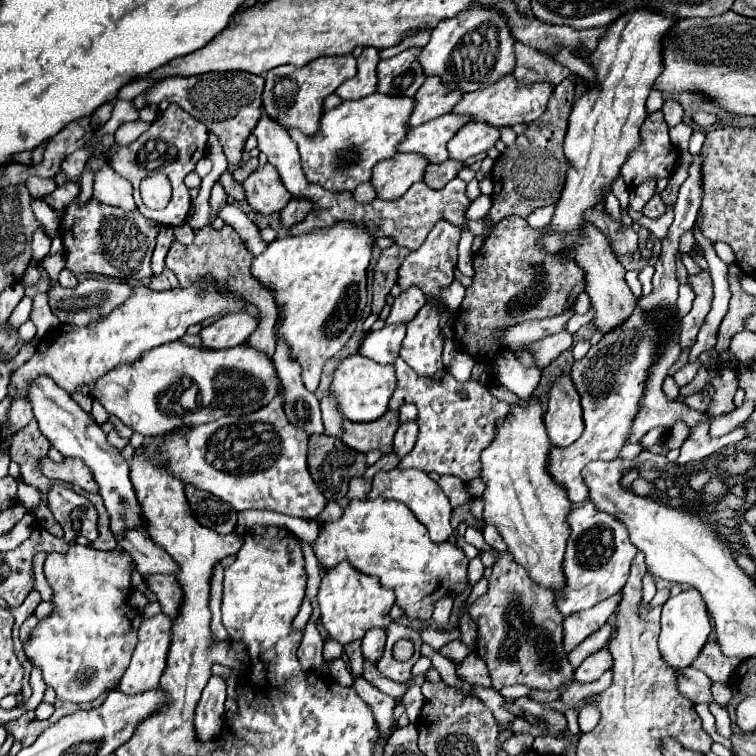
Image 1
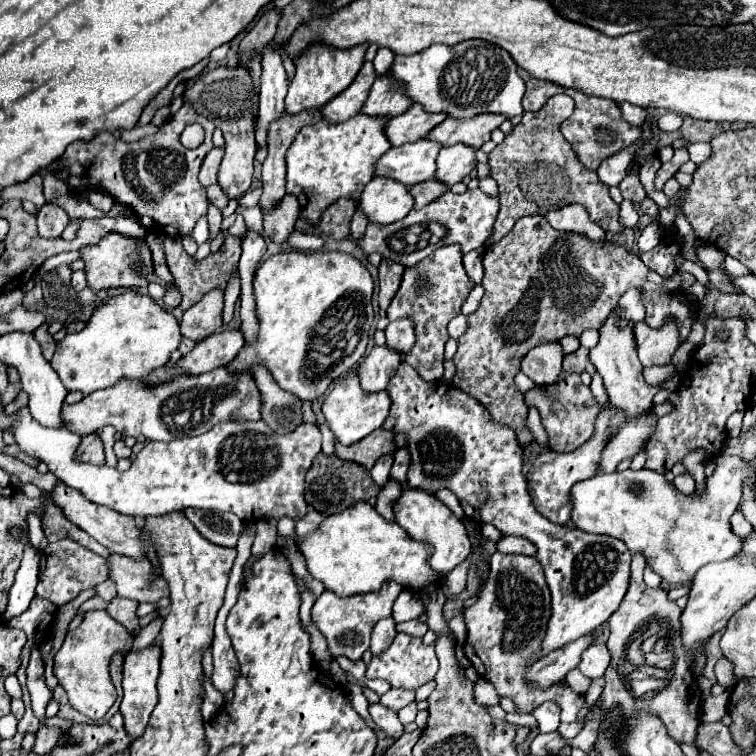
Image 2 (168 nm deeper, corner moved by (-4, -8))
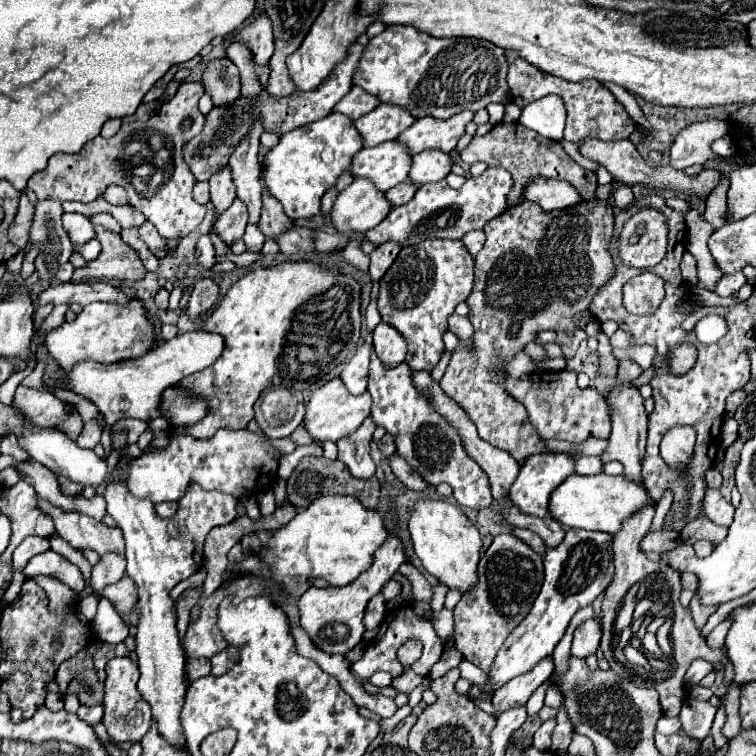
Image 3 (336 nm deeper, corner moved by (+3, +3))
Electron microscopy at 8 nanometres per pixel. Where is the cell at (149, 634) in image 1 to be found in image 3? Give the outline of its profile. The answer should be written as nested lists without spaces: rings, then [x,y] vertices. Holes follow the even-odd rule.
[[[114,657],[106,665],[106,681],[104,681],[104,717],[102,723],[108,731],[108,737],[112,743],[138,743],[150,729],[150,709],[148,703],[140,697],[136,683],[138,683],[138,665],[134,665],[128,657]]]

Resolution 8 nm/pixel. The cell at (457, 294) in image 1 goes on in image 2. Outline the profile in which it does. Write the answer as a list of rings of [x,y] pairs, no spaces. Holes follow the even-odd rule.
[[[473,250],[471,254],[463,256],[465,272],[473,284],[481,284],[481,278],[483,278],[483,264],[481,264],[483,258],[481,256],[483,256],[483,250]]]

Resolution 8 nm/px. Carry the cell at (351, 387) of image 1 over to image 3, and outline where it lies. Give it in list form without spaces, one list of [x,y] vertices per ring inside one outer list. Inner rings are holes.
[[[336,377],[332,381],[328,381],[326,385],[322,385],[320,389],[316,389],[306,405],[306,417],[304,417],[304,427],[310,433],[310,437],[314,441],[338,441],[350,433],[354,433],[362,421],[370,415],[370,405],[372,399],[368,397],[368,393],[360,395],[360,397],[352,397],[346,389],[344,383]]]

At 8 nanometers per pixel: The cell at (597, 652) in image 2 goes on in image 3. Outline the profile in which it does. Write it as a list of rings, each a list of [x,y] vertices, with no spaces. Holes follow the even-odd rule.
[[[596,619],[584,621],[576,631],[572,639],[572,655],[574,657],[588,657],[596,653],[600,645],[600,623]]]

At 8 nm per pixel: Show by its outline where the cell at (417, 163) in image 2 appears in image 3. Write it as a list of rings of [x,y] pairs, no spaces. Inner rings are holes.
[[[386,141],[376,147],[360,149],[352,159],[352,177],[368,177],[376,189],[382,193],[406,181],[408,165],[412,165],[412,157],[404,145],[396,141]]]

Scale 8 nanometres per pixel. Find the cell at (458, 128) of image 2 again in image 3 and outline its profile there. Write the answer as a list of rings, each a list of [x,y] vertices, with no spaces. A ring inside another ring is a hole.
[[[462,111],[448,121],[436,121],[432,117],[416,119],[412,127],[396,137],[396,141],[406,145],[410,155],[426,149],[440,149],[444,153],[450,153],[456,147],[458,139],[464,135],[464,127],[468,121],[472,121],[472,117],[472,111]]]

